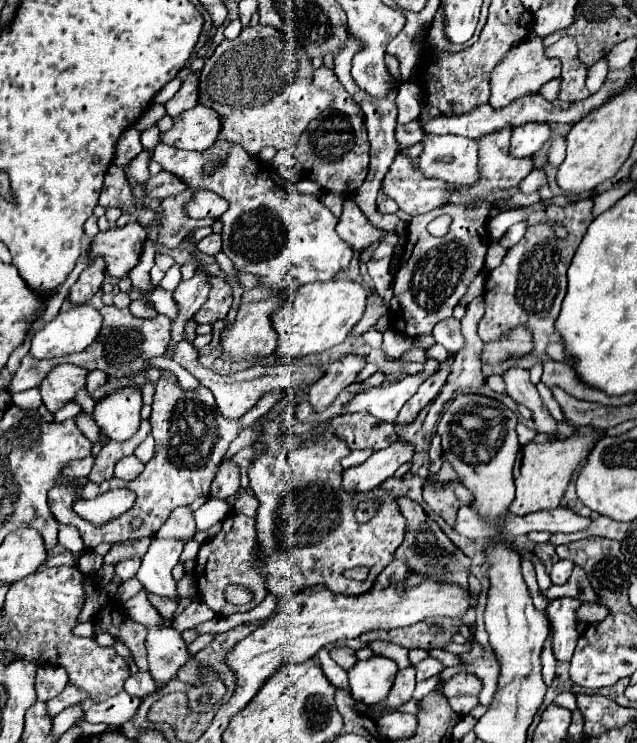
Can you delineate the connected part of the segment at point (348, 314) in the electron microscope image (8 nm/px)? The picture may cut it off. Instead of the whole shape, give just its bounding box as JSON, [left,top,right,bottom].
[272,278,366,356]

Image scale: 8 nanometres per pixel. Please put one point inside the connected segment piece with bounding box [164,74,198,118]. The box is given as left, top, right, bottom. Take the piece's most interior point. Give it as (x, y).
(187, 97)

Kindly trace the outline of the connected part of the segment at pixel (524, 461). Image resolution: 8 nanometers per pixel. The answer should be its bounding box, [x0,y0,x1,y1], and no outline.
[508,426,604,514]

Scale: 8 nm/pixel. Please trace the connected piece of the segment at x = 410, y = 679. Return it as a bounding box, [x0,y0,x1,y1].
[382,668,414,708]

